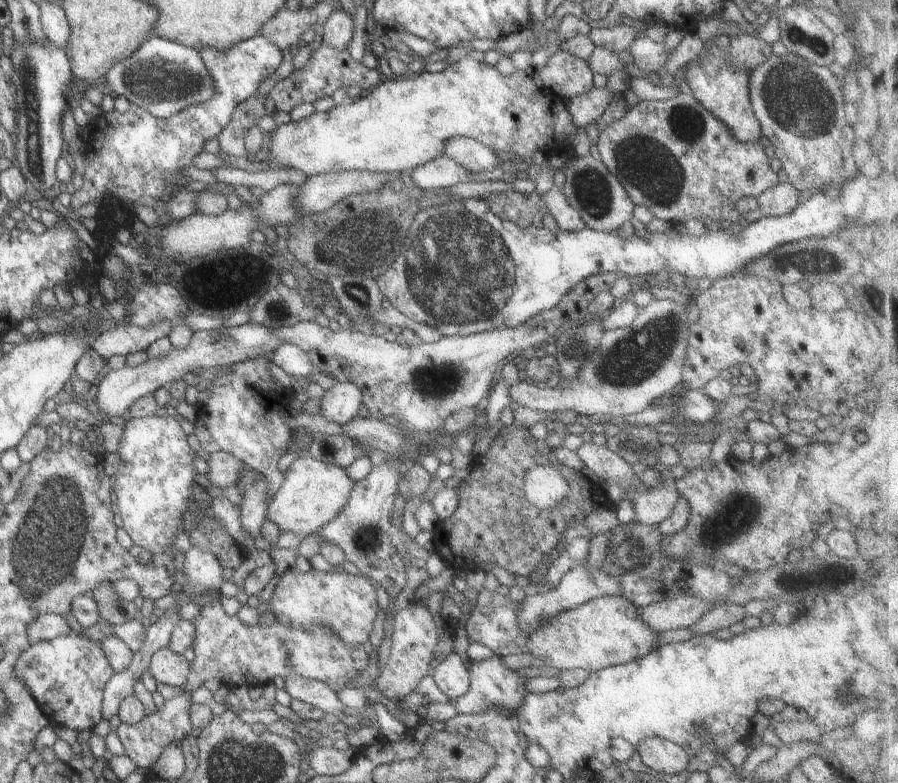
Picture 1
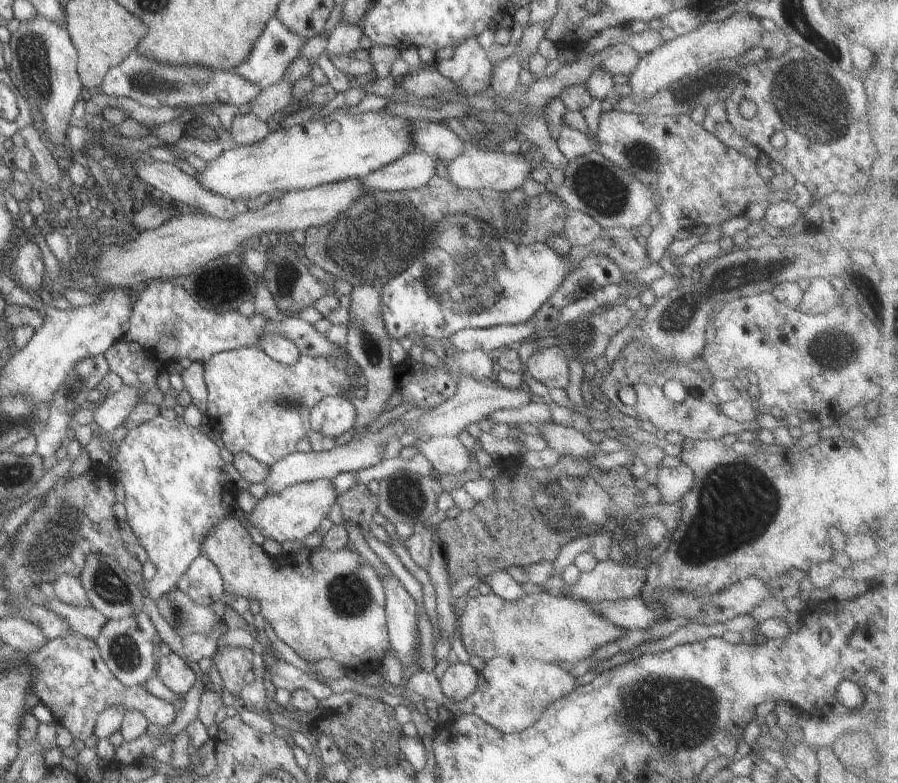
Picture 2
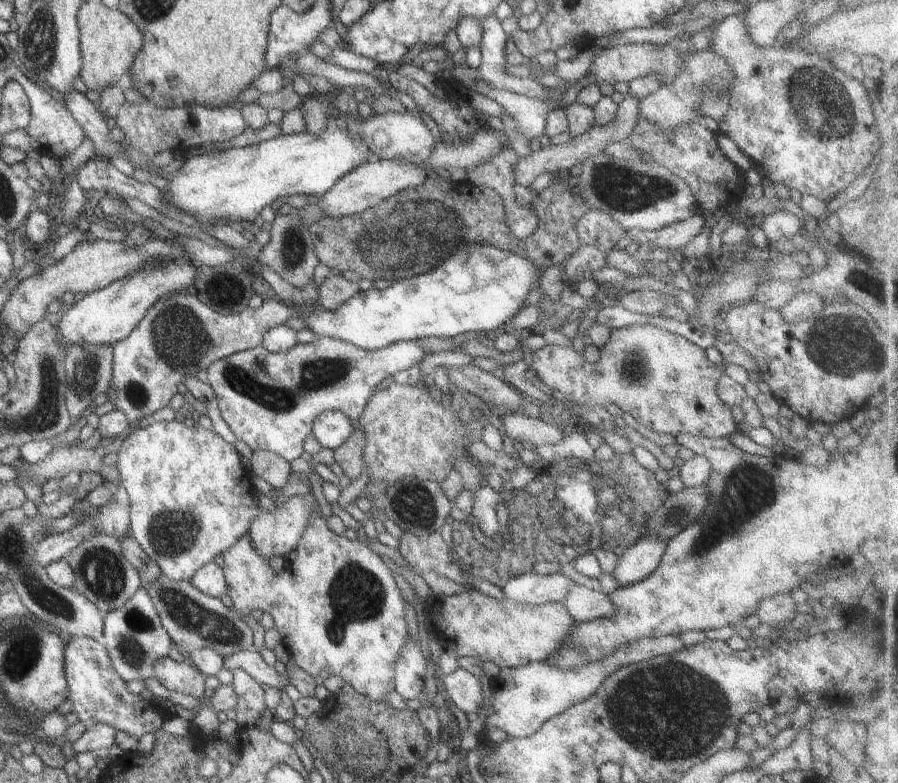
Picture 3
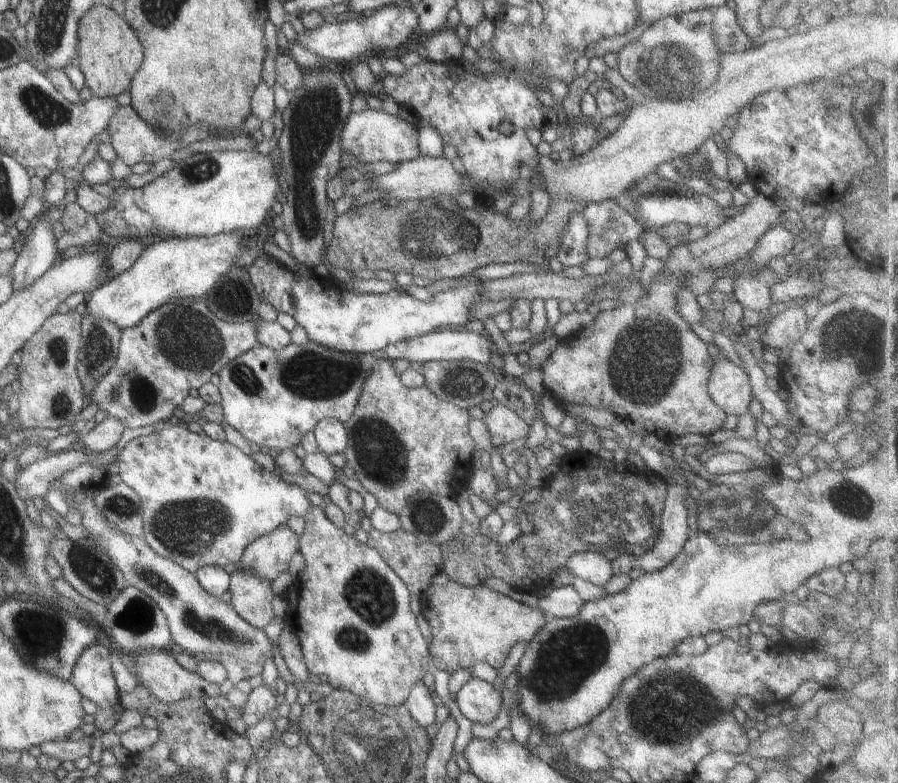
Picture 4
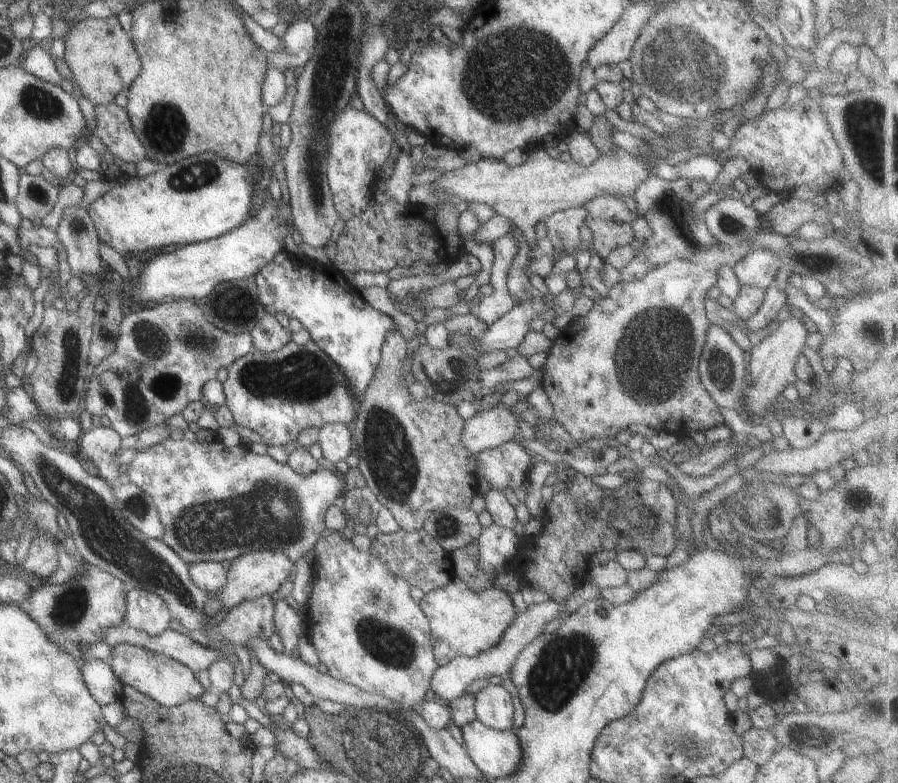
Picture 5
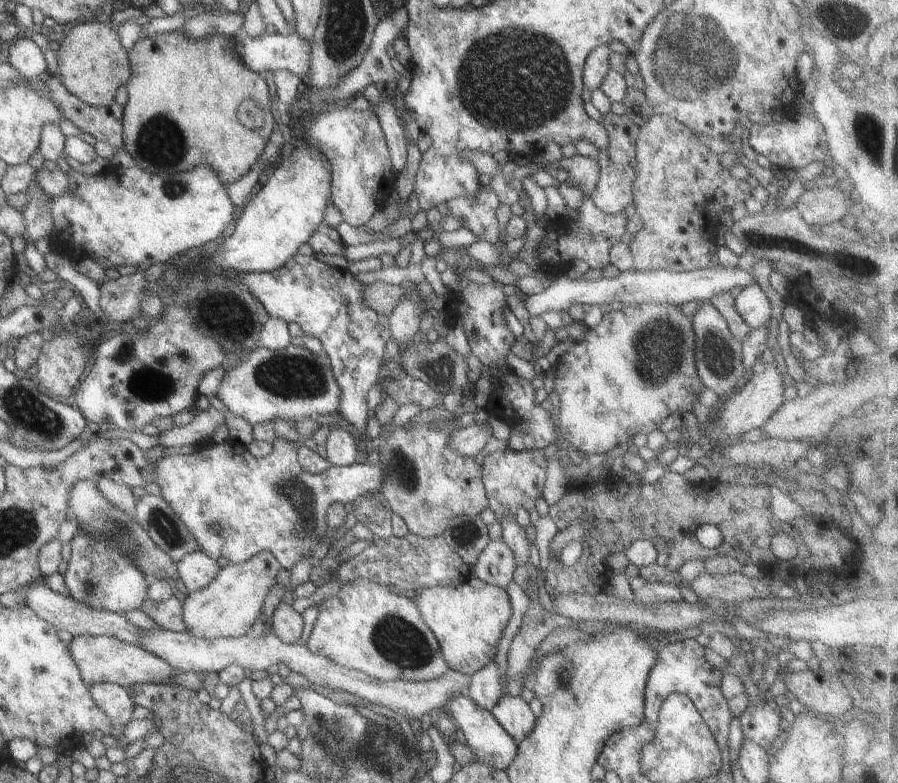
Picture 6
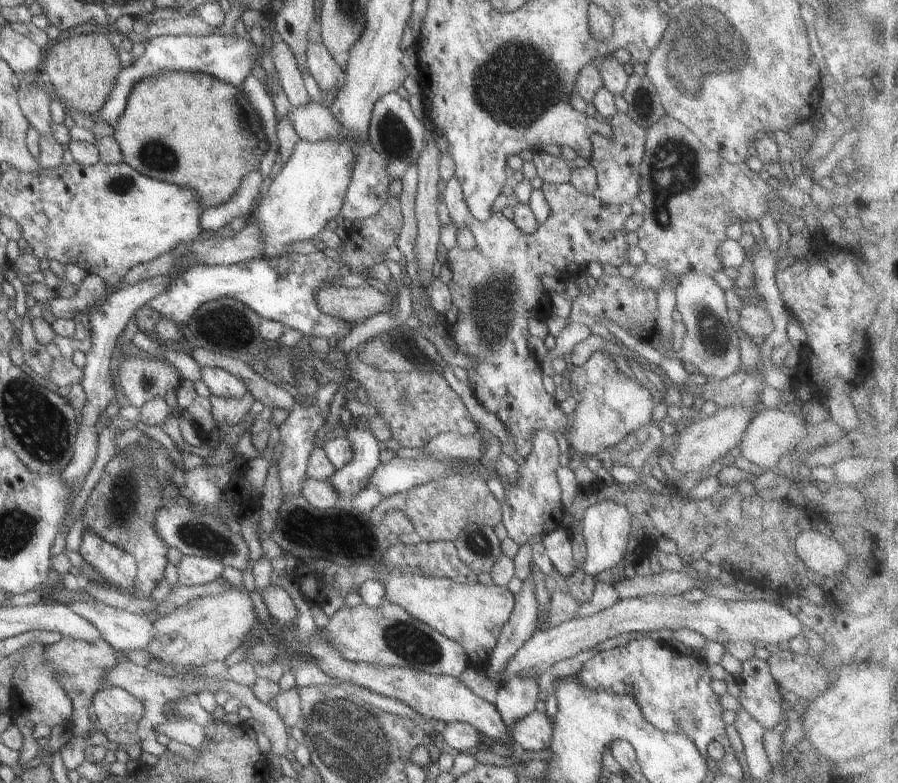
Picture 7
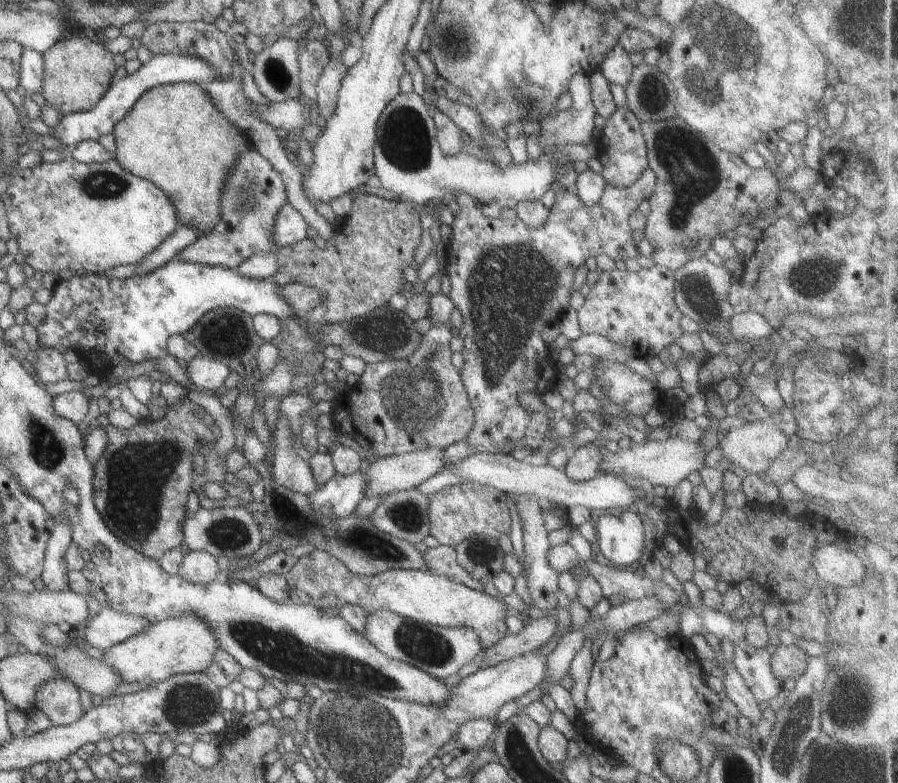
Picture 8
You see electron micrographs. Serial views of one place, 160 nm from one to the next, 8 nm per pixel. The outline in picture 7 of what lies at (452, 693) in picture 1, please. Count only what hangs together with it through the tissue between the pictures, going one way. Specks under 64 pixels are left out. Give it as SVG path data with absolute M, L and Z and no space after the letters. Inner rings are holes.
M533 710L511 726L510 740L520 751L542 751L551 740L551 725L546 716Z

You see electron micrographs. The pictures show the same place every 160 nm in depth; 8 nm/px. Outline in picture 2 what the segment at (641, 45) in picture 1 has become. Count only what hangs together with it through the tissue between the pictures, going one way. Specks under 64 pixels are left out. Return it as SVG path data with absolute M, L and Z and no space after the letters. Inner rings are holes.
M735 13L724 21L705 20L691 32L677 35L673 40L666 40L662 46L651 52L641 54L635 70L628 76L632 94L645 100L667 88L672 82L695 72L714 60L740 57L759 42L763 31L767 31L759 24L760 19L761 17L755 13L751 15Z

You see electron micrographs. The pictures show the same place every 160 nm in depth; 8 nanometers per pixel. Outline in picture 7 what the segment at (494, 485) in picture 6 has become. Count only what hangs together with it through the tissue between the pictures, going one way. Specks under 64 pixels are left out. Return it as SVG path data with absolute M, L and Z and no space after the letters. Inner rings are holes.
M535 432L529 454L517 462L515 486L499 480L504 491L503 500L497 500L501 516L500 523L503 524L507 537L519 546L527 542L533 535L541 536L562 526L562 504L555 475L559 466L559 455L557 440L551 432Z

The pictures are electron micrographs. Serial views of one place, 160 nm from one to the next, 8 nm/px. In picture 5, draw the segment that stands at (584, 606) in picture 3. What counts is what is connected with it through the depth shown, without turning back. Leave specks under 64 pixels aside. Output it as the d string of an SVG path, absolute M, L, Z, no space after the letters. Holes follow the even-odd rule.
M551 599L527 605L525 610L514 615L514 619L509 628L503 631L503 634L500 636L495 646L492 646L480 655L474 657L457 657L450 660L447 664L439 665L430 676L431 690L433 690L434 694L439 696L441 701L449 703L461 695L465 688L467 688L467 685L473 682L473 680L485 678L485 676L506 674L513 666L520 650L529 641L537 638L545 631L545 624L561 616L563 606L563 603L558 603Z

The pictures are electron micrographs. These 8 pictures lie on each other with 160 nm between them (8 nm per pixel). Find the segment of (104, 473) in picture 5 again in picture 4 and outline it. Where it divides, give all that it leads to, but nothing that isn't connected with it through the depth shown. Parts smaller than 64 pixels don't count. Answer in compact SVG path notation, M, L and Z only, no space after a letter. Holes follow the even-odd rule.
M105 417L87 433L83 433L78 443L92 453L108 451L117 444L123 429L119 420L113 417Z

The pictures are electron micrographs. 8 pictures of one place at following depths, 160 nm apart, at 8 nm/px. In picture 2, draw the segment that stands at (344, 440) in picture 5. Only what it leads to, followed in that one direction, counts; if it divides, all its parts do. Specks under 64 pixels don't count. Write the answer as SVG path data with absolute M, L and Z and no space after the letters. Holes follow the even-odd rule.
M324 396L309 411L309 430L335 439L354 426L355 415L352 399Z

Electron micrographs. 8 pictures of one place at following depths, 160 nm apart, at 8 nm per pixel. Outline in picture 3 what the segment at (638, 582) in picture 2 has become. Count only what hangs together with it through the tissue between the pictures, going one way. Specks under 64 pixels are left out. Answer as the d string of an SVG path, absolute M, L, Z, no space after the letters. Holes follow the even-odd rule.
M645 535L623 550L610 573L620 586L645 578L655 570L664 553L668 540L659 535Z

